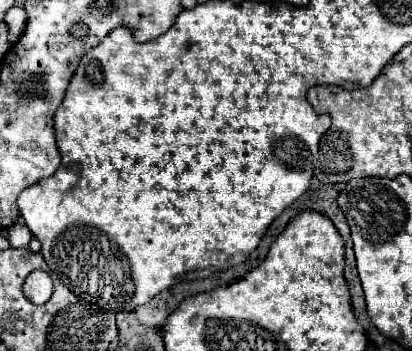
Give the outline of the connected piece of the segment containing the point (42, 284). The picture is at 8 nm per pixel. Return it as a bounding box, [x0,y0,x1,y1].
[24,270,52,304]

